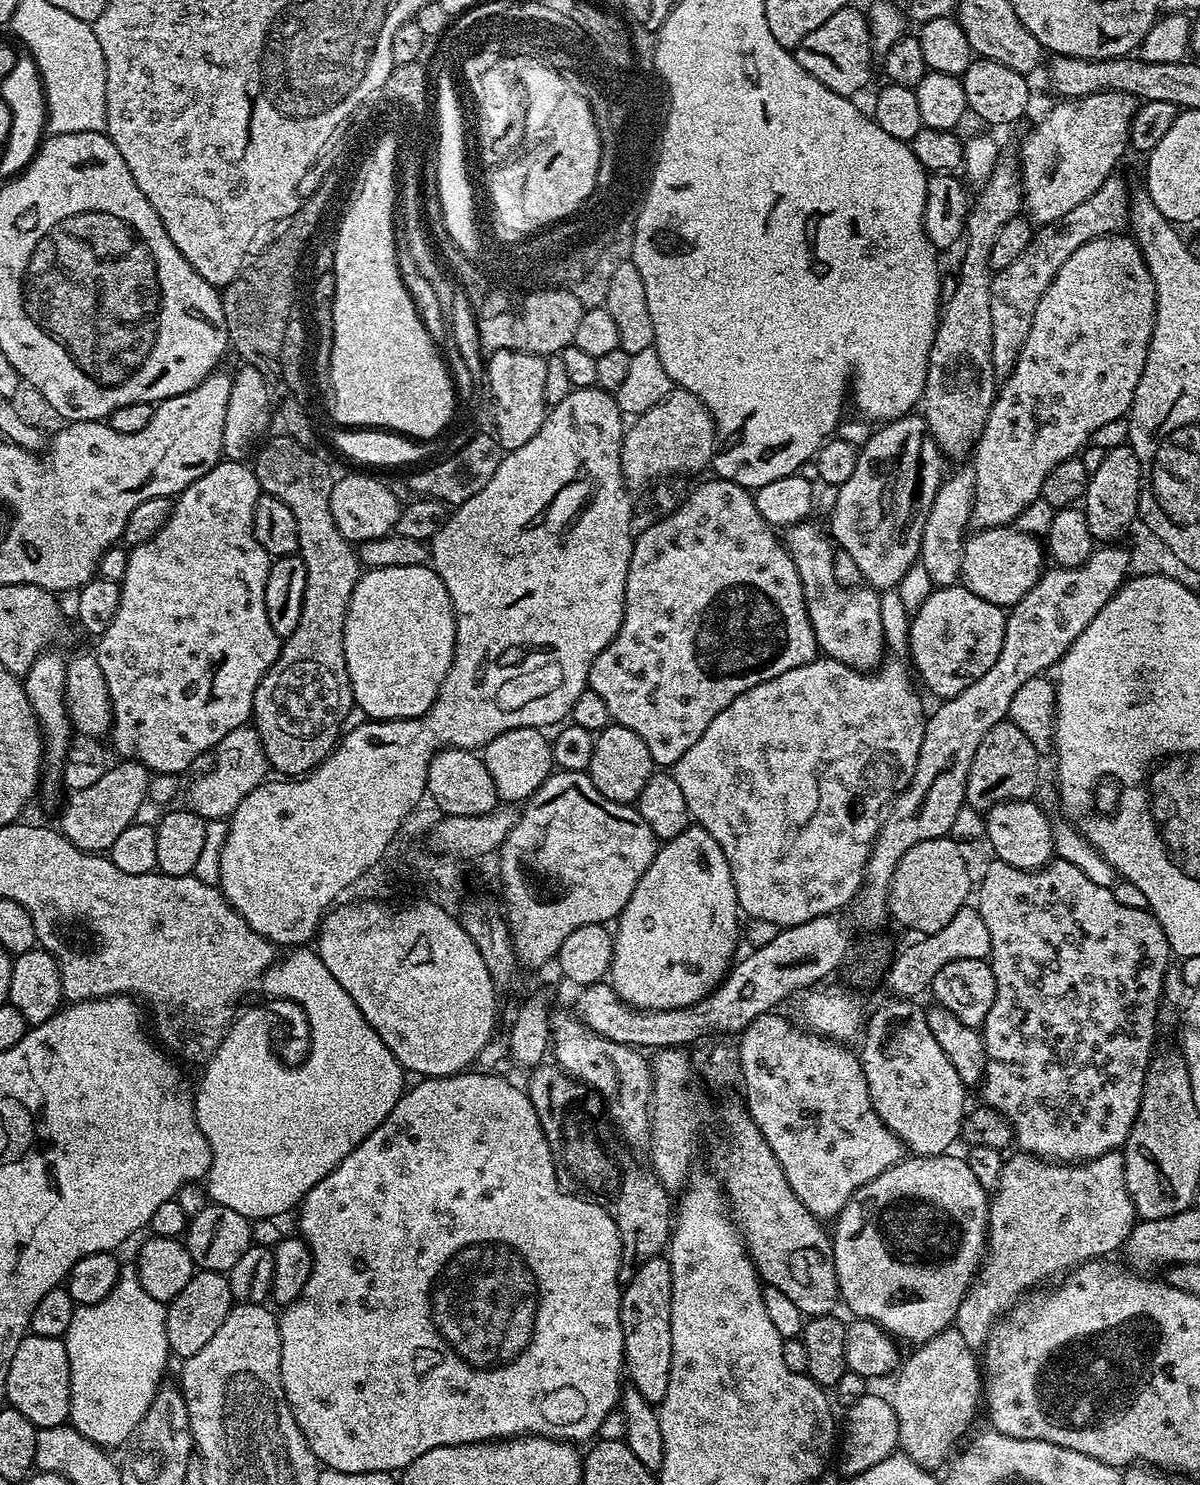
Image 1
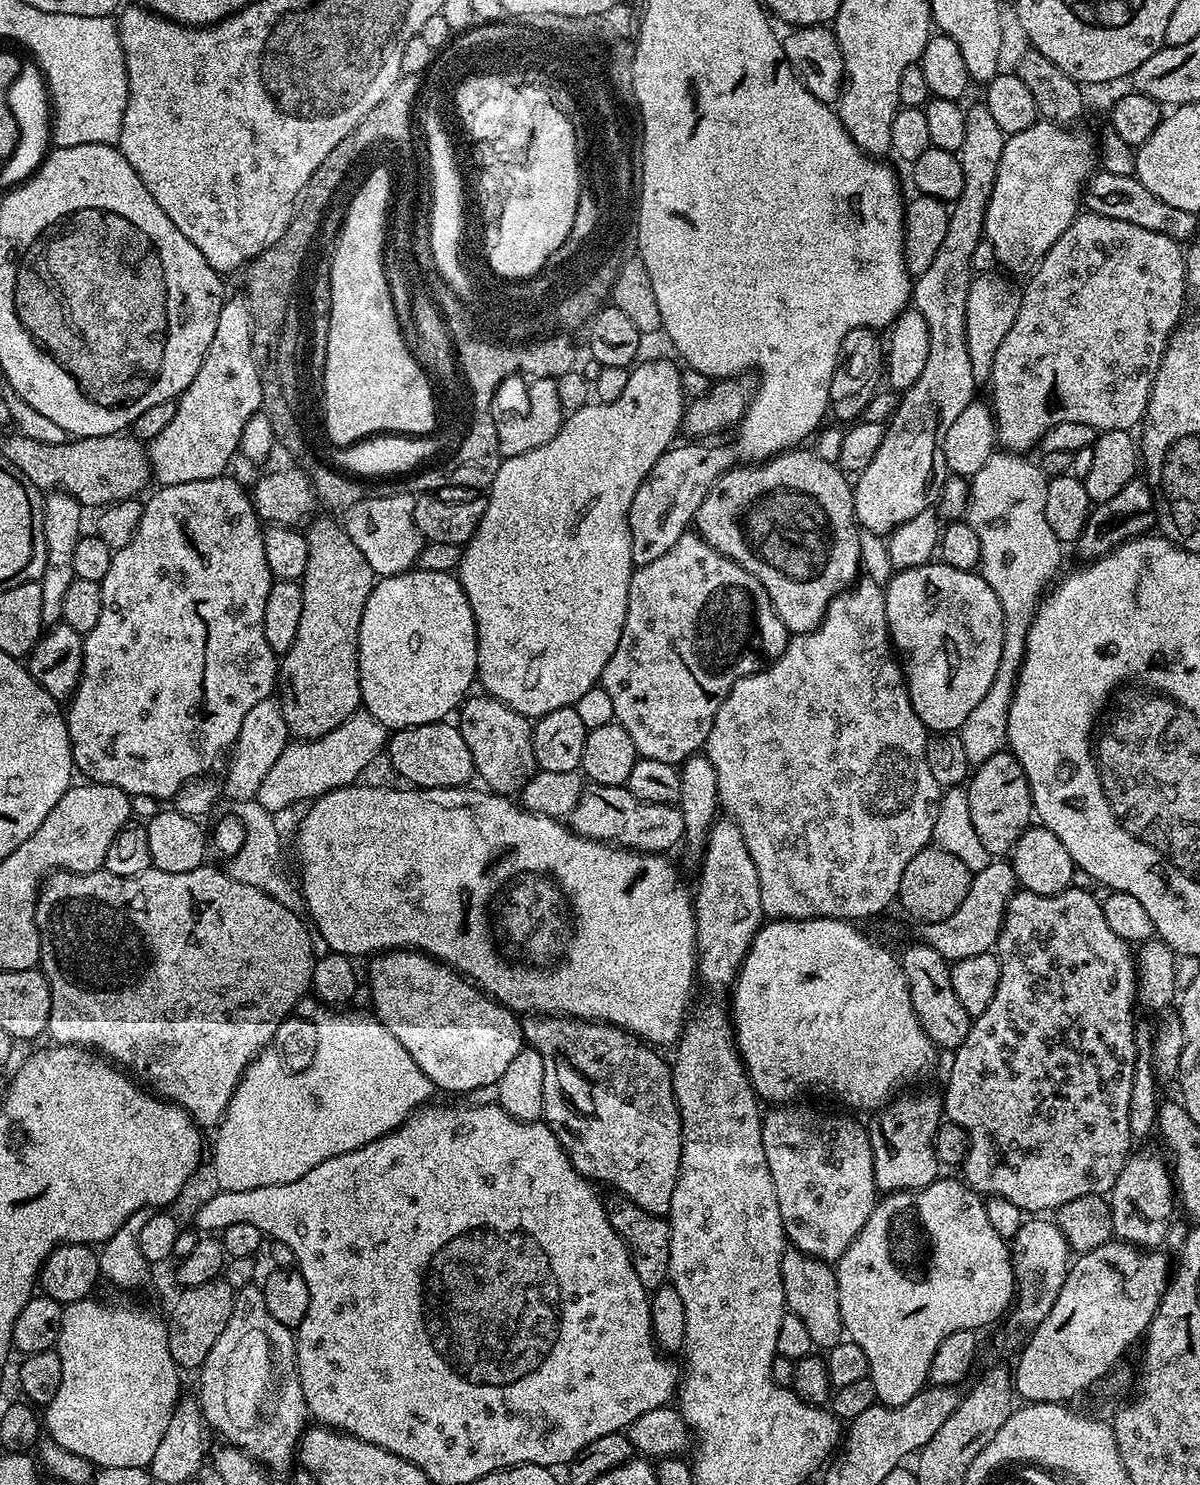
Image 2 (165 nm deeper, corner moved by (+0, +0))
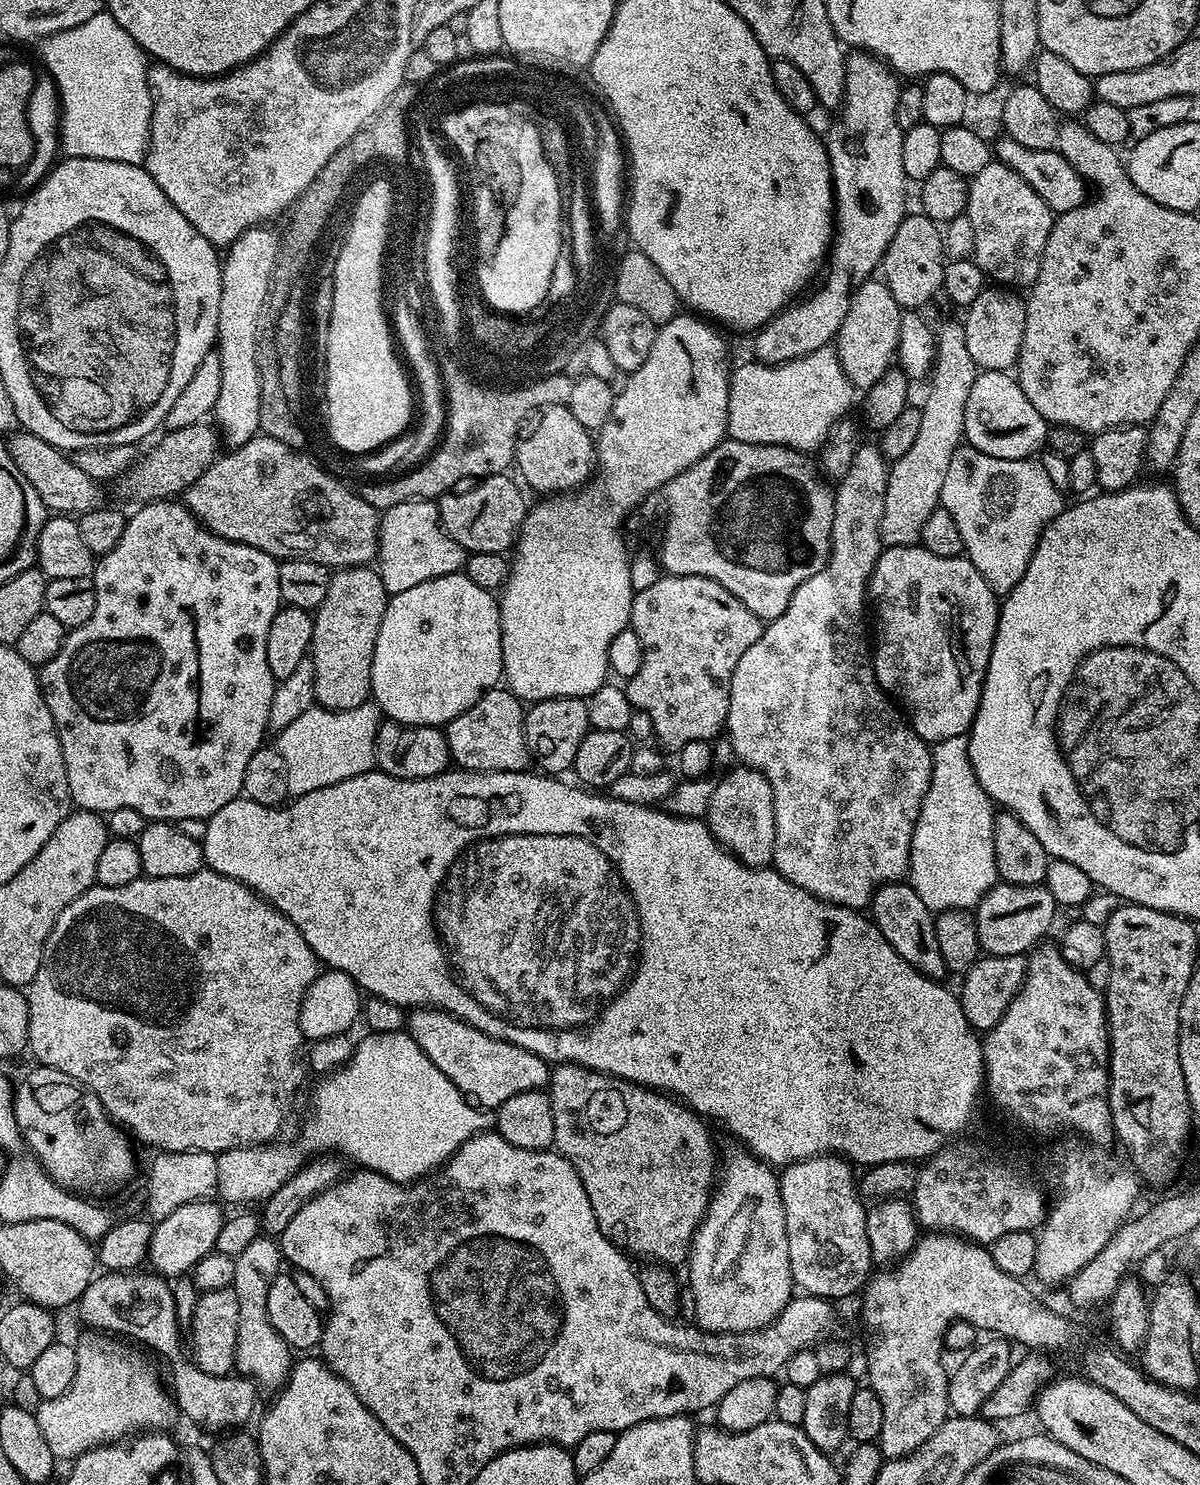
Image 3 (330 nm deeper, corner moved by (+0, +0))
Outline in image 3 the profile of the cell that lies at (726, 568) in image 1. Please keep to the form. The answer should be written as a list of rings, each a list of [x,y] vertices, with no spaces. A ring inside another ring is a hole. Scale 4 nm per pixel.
[[[661,575],[654,586],[632,598],[630,632],[640,643],[640,665],[626,683],[628,700],[637,713],[645,712],[652,723],[655,743],[661,749],[678,750],[686,742],[715,741],[725,731],[730,710],[730,682],[738,658],[758,642],[765,625],[726,586],[702,576]]]

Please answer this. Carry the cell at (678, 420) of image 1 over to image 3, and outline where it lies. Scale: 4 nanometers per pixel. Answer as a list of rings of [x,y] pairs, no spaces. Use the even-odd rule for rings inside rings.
[[[856,50],[845,59],[844,103],[838,109],[840,117],[829,126],[828,136],[826,135],[828,161],[832,171],[834,243],[826,260],[826,271],[823,273],[824,285],[821,288],[813,287],[783,312],[767,320],[761,328],[755,329],[751,337],[753,338],[752,352],[759,363],[785,364],[794,358],[802,358],[814,350],[829,347],[835,341],[838,330],[842,326],[842,318],[846,318],[846,310],[850,310],[850,298],[854,291],[852,276],[857,276],[855,279],[863,282],[875,273],[872,272],[875,268],[877,271],[883,265],[884,255],[890,246],[890,238],[894,238],[894,233],[898,231],[898,226],[904,221],[906,215],[906,209],[904,209],[906,177],[902,170],[904,129],[898,126],[898,118],[894,114],[898,107],[898,94],[901,87],[901,77],[875,56],[863,50]]]

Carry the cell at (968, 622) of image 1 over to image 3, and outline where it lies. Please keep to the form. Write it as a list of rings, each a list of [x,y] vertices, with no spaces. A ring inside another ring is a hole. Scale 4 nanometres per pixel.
[[[915,544],[898,546],[897,548],[885,547],[881,551],[878,562],[872,571],[872,576],[868,579],[867,595],[870,597],[871,607],[872,604],[876,607],[876,644],[874,640],[870,659],[872,661],[872,669],[876,675],[876,681],[880,683],[880,687],[888,693],[889,697],[904,696],[905,705],[903,704],[903,707],[906,709],[906,712],[906,707],[908,707],[909,713],[907,712],[907,715],[910,717],[911,726],[922,737],[925,744],[931,746],[942,742],[946,738],[958,738],[965,735],[968,729],[972,727],[976,711],[980,705],[980,699],[982,698],[986,666],[990,662],[990,650],[994,646],[994,634],[998,626],[998,618],[1000,617],[998,596],[992,592],[986,580],[982,578],[966,555],[961,554],[950,558],[942,558],[942,554],[930,554],[930,550]]]

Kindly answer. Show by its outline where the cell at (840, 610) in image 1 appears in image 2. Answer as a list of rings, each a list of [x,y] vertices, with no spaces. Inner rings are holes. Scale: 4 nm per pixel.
[[[804,450],[781,452],[762,464],[737,466],[723,472],[712,483],[706,498],[702,498],[702,506],[698,506],[694,521],[695,531],[710,547],[762,582],[778,618],[782,618],[792,634],[815,632],[833,598],[861,575],[862,532],[856,522],[853,485],[831,459],[823,460],[812,452],[800,451]]]

